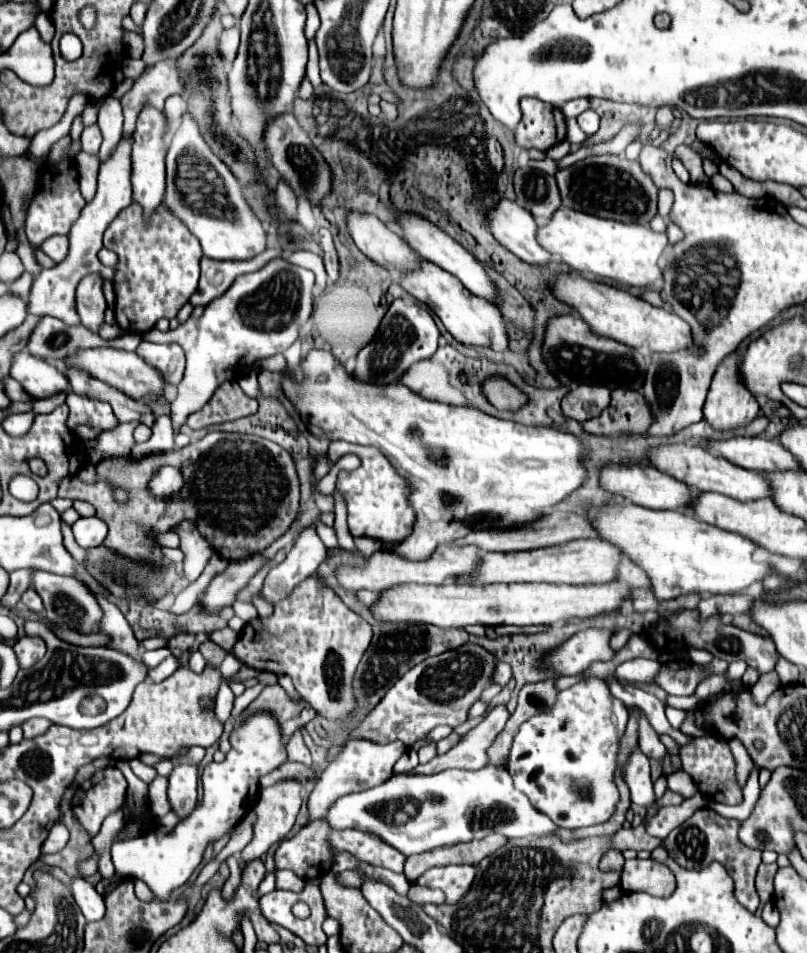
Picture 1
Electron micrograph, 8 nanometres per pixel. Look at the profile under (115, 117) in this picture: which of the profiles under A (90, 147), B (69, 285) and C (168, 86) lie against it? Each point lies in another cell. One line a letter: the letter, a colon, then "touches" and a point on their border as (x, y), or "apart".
A: touches (101, 135)
B: touches (113, 151)
C: touches (123, 118)

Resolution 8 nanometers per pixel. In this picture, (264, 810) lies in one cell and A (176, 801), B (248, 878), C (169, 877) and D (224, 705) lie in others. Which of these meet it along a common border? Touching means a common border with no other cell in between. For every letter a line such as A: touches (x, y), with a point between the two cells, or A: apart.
A: apart
B: touches (252, 860)
C: touches (256, 799)
D: apart

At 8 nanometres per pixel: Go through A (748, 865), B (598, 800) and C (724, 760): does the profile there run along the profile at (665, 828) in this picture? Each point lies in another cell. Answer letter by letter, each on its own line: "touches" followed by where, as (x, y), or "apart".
A: touches (684, 821)
B: apart
C: touches (703, 797)

